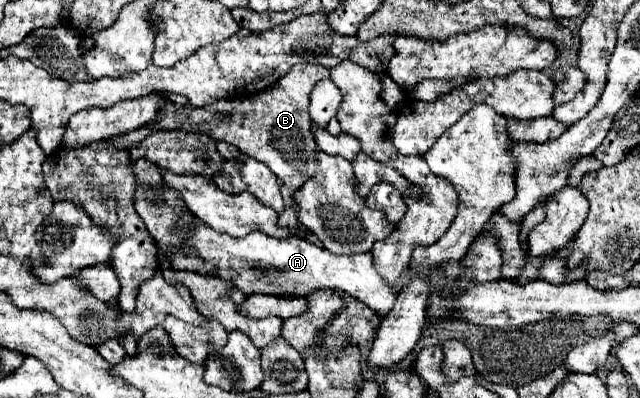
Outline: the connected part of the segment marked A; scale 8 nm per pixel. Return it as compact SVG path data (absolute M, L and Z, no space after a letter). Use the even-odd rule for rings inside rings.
M195 216L193 222L173 228L173 234L179 236L183 244L169 256L173 270L189 270L221 278L231 282L247 296L255 292L271 296L305 296L313 290L339 290L359 298L381 316L387 316L387 312L393 308L397 292L409 282L409 274L403 272L399 284L387 286L377 276L371 254L331 254L311 240L299 236L273 238L265 232L253 230L243 238L233 238L229 234L215 232Z

